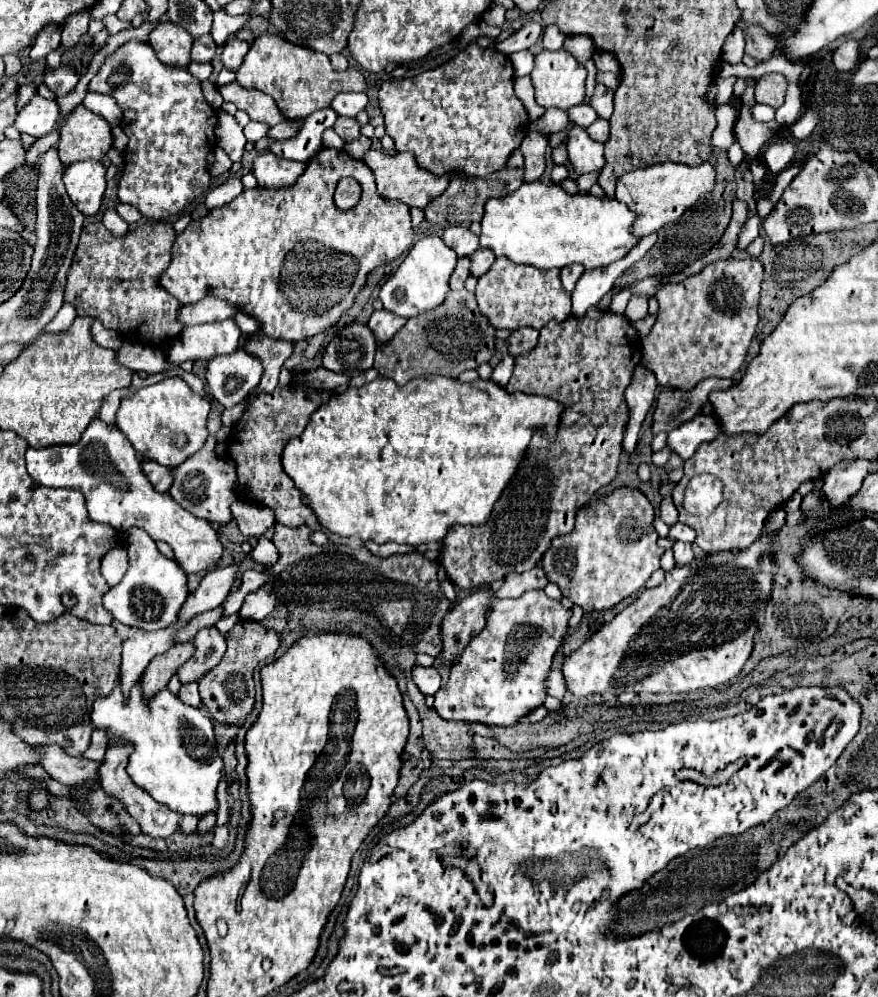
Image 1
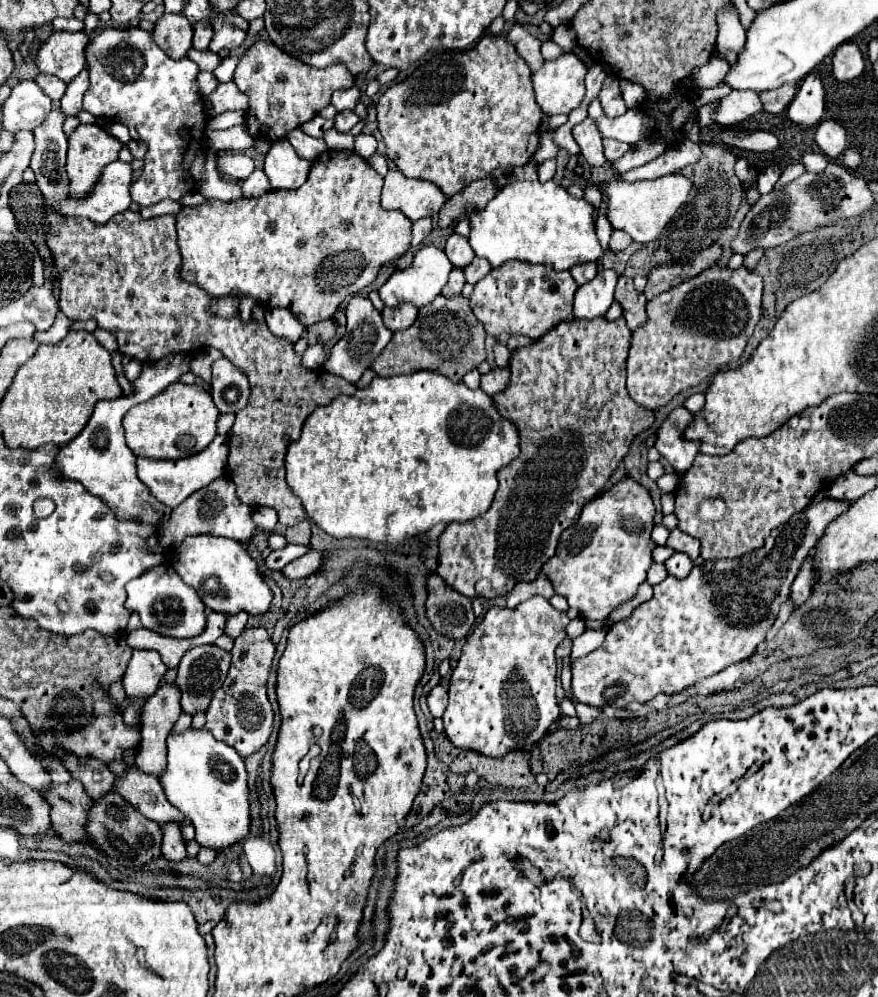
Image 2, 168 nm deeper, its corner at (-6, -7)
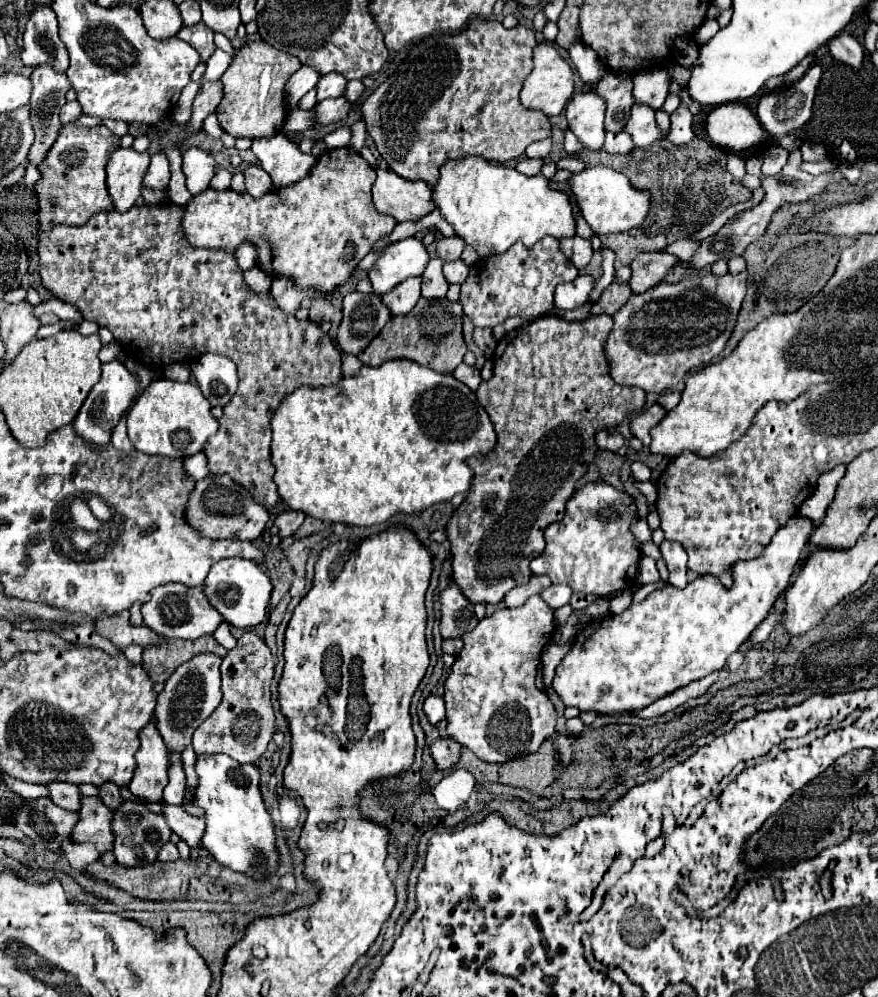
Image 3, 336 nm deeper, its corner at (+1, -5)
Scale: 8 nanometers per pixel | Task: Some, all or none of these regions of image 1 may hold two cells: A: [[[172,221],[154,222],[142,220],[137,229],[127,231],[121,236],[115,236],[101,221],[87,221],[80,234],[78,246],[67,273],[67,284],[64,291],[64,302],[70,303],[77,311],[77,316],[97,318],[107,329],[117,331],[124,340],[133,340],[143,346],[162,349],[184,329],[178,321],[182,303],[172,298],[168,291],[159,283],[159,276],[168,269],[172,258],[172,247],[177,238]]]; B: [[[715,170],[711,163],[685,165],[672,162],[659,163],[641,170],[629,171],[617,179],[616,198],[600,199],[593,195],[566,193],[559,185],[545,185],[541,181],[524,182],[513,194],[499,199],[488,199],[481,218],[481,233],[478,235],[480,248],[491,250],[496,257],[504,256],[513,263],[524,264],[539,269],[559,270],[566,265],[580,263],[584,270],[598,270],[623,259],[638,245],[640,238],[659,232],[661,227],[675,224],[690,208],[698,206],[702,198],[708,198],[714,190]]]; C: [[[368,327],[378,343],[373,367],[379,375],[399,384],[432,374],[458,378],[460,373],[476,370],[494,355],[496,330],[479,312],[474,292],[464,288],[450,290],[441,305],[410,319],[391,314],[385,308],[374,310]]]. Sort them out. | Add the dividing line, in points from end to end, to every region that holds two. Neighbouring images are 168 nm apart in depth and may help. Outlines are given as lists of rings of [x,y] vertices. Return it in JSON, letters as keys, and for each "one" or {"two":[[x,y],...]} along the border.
{"A":"one","B":{"two":[[616,197],[635,215],[630,230],[639,238]]},"C":{"two":[[407,319],[387,342],[378,344]]}}

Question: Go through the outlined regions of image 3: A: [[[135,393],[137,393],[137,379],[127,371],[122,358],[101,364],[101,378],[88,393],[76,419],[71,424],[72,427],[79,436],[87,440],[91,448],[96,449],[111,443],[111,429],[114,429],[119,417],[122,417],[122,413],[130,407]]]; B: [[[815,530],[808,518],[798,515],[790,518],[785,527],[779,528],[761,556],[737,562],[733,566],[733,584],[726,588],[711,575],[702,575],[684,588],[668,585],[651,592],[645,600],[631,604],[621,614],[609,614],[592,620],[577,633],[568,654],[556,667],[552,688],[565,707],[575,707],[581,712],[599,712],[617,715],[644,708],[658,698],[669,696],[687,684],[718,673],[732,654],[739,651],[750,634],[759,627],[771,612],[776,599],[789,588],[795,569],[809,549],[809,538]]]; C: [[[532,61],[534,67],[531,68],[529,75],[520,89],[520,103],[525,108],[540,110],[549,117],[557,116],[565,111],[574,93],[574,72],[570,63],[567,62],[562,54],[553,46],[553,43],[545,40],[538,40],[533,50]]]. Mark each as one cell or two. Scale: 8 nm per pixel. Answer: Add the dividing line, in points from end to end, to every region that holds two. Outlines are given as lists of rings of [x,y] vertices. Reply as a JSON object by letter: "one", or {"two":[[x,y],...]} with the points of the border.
{"A":"one","B":"one","C":"one"}

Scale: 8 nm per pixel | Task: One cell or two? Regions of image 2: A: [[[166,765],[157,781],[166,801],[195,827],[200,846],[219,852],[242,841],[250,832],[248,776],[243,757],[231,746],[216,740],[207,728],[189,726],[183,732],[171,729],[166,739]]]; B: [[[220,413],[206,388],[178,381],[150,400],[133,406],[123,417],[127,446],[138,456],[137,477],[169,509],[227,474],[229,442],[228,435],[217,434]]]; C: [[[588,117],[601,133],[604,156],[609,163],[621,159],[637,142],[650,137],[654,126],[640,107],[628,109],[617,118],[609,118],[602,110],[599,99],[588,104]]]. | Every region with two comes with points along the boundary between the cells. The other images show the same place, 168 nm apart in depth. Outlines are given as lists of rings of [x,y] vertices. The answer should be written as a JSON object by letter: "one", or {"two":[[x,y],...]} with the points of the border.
{"A":"one","B":{"two":[[217,434],[199,452],[192,453],[186,457],[167,460],[138,457]]},"C":{"two":[[602,139],[613,138],[629,143],[632,146]]}}

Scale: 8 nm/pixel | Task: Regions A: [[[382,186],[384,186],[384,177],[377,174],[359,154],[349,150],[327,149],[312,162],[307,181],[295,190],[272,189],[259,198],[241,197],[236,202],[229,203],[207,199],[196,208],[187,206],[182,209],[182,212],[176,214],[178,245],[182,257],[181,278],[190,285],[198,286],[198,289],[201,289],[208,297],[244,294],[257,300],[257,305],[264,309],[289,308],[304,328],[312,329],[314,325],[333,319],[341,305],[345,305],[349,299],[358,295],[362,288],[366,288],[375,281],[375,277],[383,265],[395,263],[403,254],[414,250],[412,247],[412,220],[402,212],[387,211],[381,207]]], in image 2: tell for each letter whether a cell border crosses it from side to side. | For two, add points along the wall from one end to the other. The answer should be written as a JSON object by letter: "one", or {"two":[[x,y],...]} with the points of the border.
{"A":"one"}

